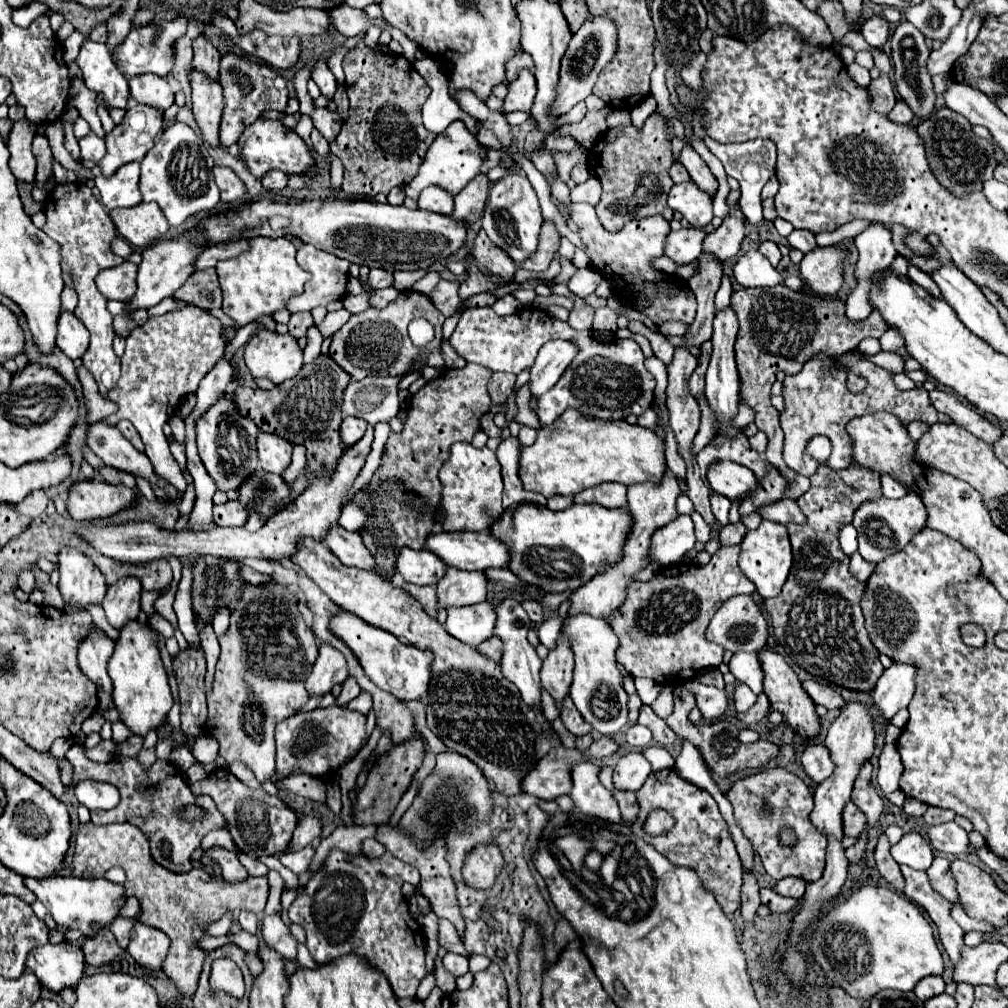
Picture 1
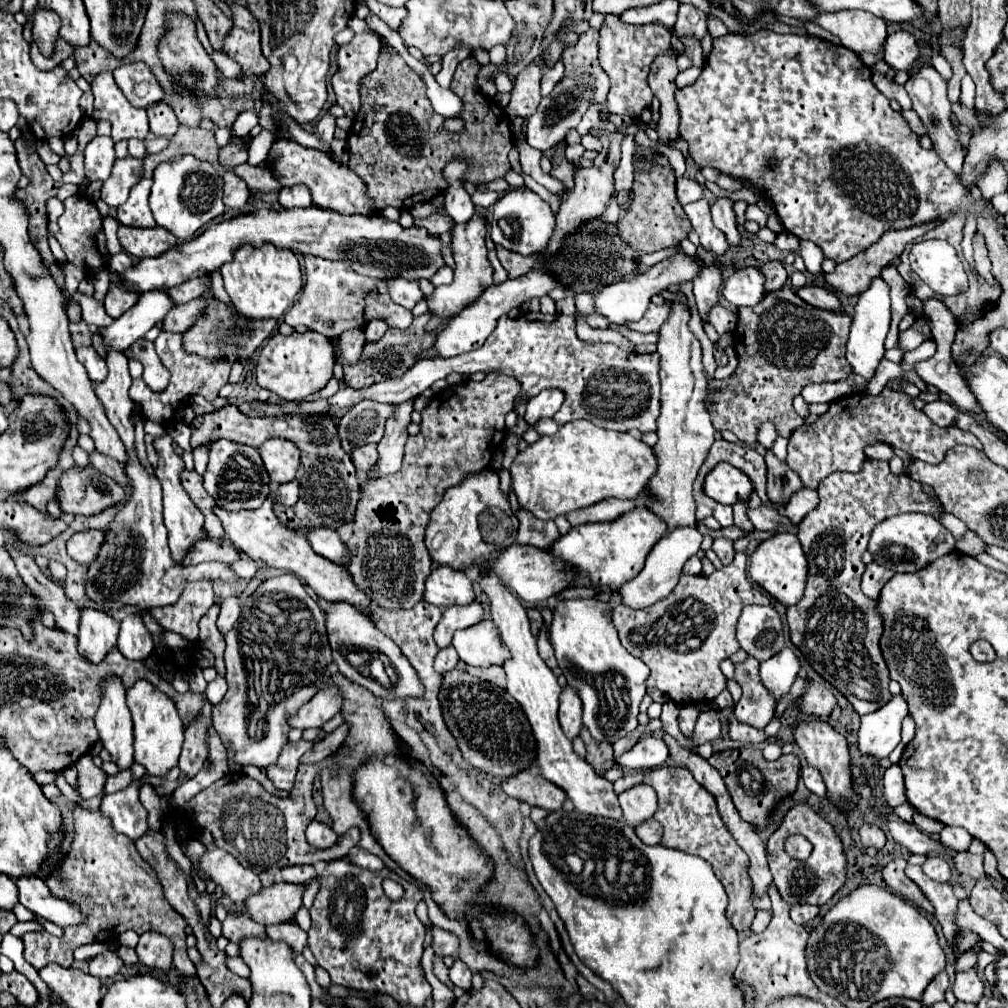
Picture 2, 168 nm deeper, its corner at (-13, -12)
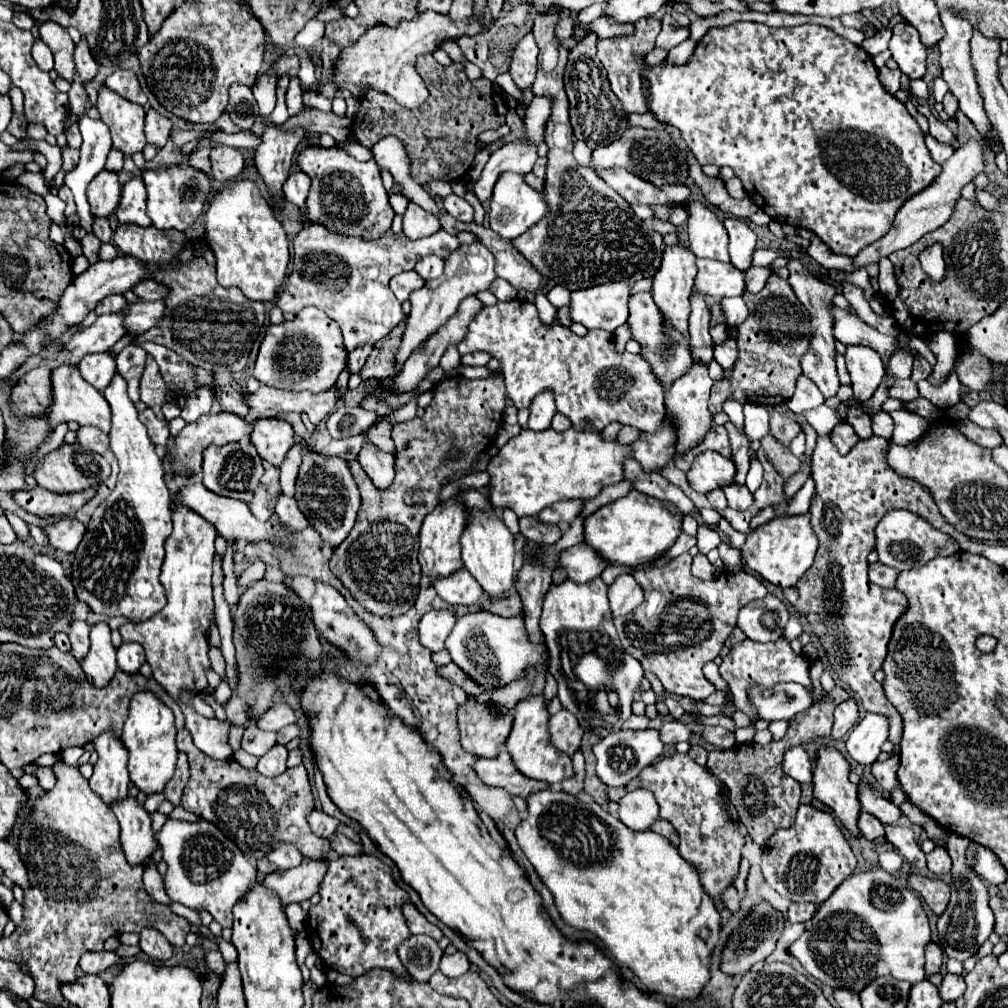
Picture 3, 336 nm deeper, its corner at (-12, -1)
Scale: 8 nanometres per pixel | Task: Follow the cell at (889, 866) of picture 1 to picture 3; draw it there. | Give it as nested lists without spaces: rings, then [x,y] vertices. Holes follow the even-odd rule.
[[[909,874],[907,882],[909,882],[911,890],[915,890],[917,894],[923,896],[927,906],[937,916],[943,914],[943,910],[949,904],[949,894],[951,894],[951,888],[947,882],[943,882],[941,878],[929,878],[929,876],[921,876],[921,874]]]

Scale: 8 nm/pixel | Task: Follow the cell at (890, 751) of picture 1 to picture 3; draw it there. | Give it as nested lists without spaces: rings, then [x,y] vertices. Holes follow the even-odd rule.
[[[859,786],[859,802],[863,810],[879,818],[883,824],[897,824],[901,816],[899,808],[891,800],[887,800],[881,792],[873,790],[871,786]]]

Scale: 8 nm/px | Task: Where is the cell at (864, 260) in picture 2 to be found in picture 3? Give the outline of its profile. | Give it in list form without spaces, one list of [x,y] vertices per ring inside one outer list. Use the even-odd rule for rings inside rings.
[[[993,130],[993,138],[991,138],[989,144],[977,140],[977,142],[967,142],[967,146],[959,148],[947,162],[941,164],[941,172],[939,172],[937,180],[935,180],[929,188],[925,188],[921,194],[911,196],[911,198],[901,206],[901,210],[899,210],[897,216],[895,216],[895,222],[893,222],[891,230],[889,230],[881,240],[877,240],[875,244],[867,246],[865,250],[859,252],[859,256],[853,258],[853,260],[855,260],[855,266],[857,266],[857,268],[863,268],[863,266],[867,266],[867,264],[871,264],[871,262],[879,262],[879,258],[889,256],[891,252],[903,250],[903,248],[911,246],[913,242],[917,242],[917,240],[919,240],[921,236],[925,236],[927,232],[943,226],[943,224],[949,220],[957,198],[961,198],[961,188],[963,188],[967,182],[971,182],[979,172],[983,172],[983,160],[981,160],[981,158],[983,158],[983,152],[985,152],[985,150],[995,150],[995,152],[997,152],[997,148],[1001,148],[1001,142],[999,142],[995,130]]]

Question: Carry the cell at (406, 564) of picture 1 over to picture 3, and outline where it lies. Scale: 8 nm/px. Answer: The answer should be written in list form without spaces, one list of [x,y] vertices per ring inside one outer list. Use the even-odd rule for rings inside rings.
[[[467,568],[457,570],[449,578],[439,578],[433,584],[433,588],[451,606],[459,606],[459,604],[471,606],[471,604],[477,604],[483,596],[481,584],[477,584],[477,580],[471,576],[471,572]]]

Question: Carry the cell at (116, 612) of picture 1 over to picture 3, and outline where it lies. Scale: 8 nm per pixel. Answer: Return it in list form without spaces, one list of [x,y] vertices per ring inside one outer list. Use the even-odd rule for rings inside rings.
[[[121,644],[121,648],[117,650],[117,670],[125,672],[125,674],[137,674],[139,668],[145,662],[145,652],[141,648],[141,644]]]

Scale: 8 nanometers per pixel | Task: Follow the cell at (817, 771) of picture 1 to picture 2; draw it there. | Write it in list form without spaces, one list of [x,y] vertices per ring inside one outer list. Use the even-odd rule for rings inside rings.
[[[802,767],[800,769],[800,777],[804,779],[804,785],[814,793],[814,795],[818,795],[818,797],[826,797],[826,785],[822,783],[822,775],[820,775],[820,771],[818,769],[814,769],[814,767]]]

